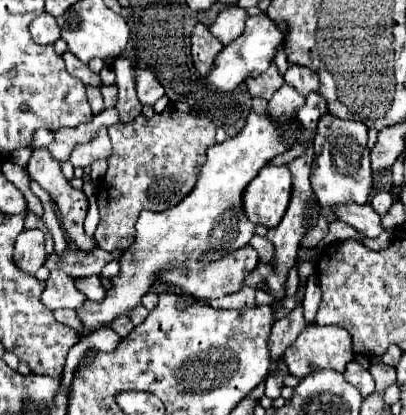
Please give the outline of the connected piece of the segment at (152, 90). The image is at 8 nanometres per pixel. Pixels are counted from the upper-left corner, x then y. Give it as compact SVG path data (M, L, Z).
M140 68L136 74L136 92L138 92L138 100L142 104L152 106L158 98L164 96L164 88L162 84L156 80L156 76L152 76L152 72L148 72L148 68Z

